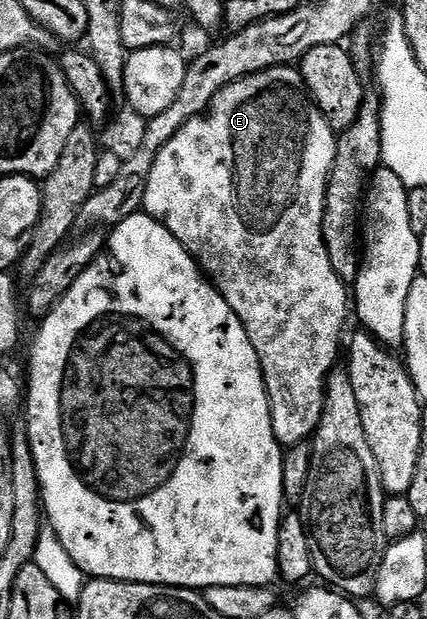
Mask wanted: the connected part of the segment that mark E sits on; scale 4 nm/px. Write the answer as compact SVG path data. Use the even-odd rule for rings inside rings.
M292 65L272 66L270 70L261 70L258 74L249 74L245 78L233 82L213 97L204 114L196 114L161 151L157 154L155 164L151 168L151 176L147 180L144 213L150 214L157 222L161 222L183 244L183 248L201 267L206 278L213 287L227 300L229 307L239 316L251 344L261 361L261 371L265 377L265 387L269 393L269 407L273 417L273 431L282 447L302 445L312 439L317 432L317 425L325 411L325 383L329 381L337 362L337 349L342 349L341 329L345 321L351 318L351 290L331 266L331 256L327 254L327 244L323 240L323 212L325 197L329 187L329 173L333 170L337 156L338 135L329 121L323 116L316 102L309 97L301 80L300 73Z

